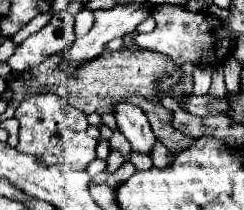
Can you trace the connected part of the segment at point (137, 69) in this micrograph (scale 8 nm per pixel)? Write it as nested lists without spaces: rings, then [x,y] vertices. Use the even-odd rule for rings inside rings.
[[[123,50],[123,52],[105,52],[99,58],[95,58],[95,62],[87,62],[85,66],[81,66],[73,78],[69,78],[63,70],[61,70],[61,62],[63,60],[63,52],[53,54],[51,58],[47,58],[47,62],[25,70],[21,76],[27,84],[27,88],[43,88],[49,86],[51,92],[57,92],[59,96],[63,96],[71,106],[83,110],[85,114],[97,112],[97,114],[105,114],[113,110],[113,104],[119,100],[127,100],[131,104],[137,104],[143,108],[143,112],[147,114],[153,132],[167,148],[171,154],[177,154],[181,150],[185,150],[193,138],[175,130],[172,125],[173,114],[171,110],[167,110],[161,100],[157,98],[157,90],[159,90],[159,78],[163,74],[173,74],[177,70],[175,62],[171,62],[171,58],[165,58],[159,52],[149,52],[149,50]]]

